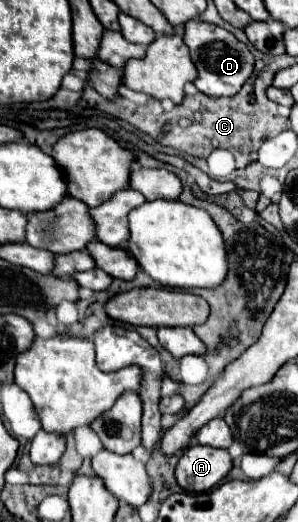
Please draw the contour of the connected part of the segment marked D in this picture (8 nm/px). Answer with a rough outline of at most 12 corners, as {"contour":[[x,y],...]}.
{"contour":[[187,21],[183,41],[193,85],[233,97],[253,73],[249,47],[205,21]]}

